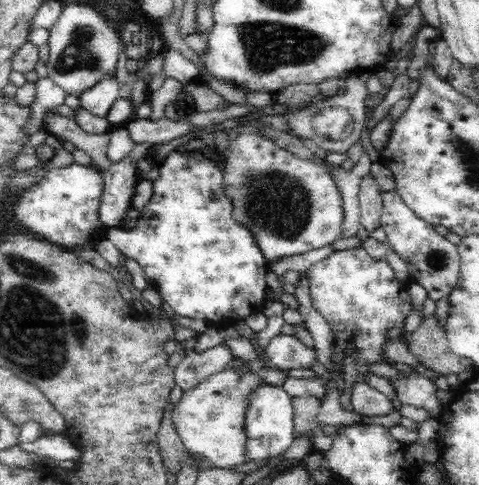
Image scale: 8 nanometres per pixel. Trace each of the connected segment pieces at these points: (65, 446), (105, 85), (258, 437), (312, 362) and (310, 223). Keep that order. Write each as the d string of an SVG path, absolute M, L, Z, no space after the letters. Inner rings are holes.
M43 432L34 442L20 443L24 452L40 454L43 458L52 458L56 464L62 460L78 461L80 449L66 434Z
M115 71L78 95L79 106L96 117L105 118L109 114L110 106L119 98L119 90L121 89Z
M263 383L256 386L246 396L246 414L244 414L244 433L246 433L246 446L244 446L244 462L262 461L277 457L286 452L294 440L293 408L291 396L282 386Z
M278 334L274 336L266 347L269 364L272 368L306 368L321 369L315 349L308 348L303 342L298 341L295 336Z
M238 134L230 140L221 169L224 194L234 205L231 216L254 235L267 262L304 254L339 239L344 218L341 194L322 164L300 160L256 134Z

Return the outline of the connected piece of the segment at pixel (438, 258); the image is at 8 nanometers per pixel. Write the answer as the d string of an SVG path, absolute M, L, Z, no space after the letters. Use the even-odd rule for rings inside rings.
M382 192L383 211L380 224L387 234L386 243L406 263L410 282L426 290L426 298L436 302L448 297L458 280L460 259L457 246L434 231L434 227L416 216L395 192Z

